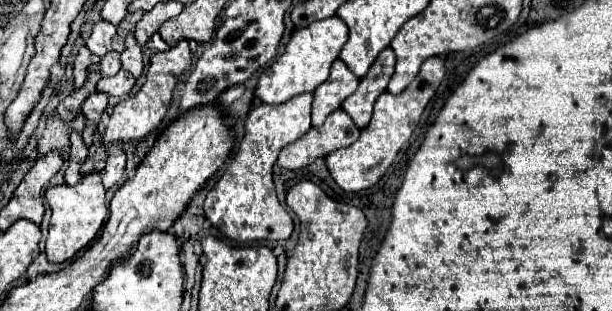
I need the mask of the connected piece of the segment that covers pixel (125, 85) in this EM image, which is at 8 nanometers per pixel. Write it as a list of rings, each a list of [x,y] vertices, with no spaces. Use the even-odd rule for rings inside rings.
[[[119,70],[115,76],[111,76],[111,78],[101,78],[101,80],[99,80],[97,92],[105,92],[105,94],[109,94],[109,96],[119,96],[119,98],[123,98],[123,96],[127,96],[127,94],[133,90],[133,86],[135,86],[135,78],[133,78],[129,72]]]

